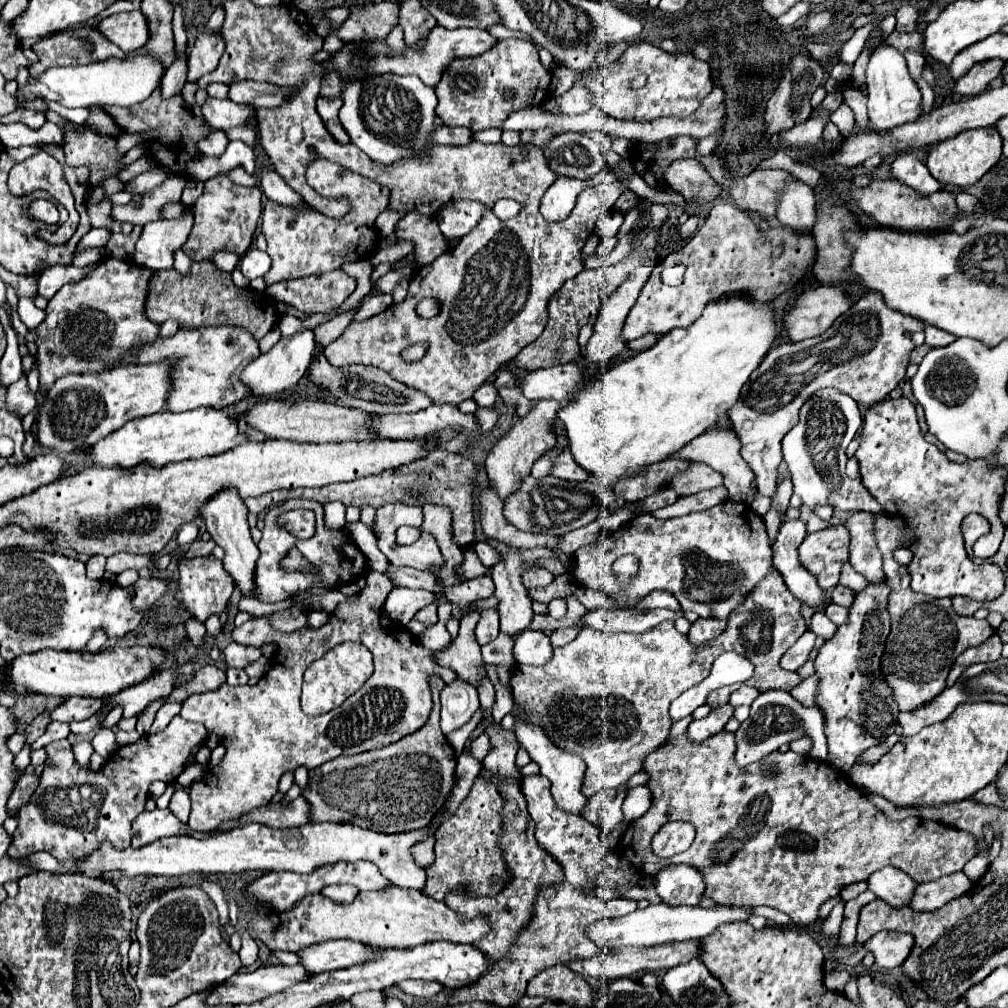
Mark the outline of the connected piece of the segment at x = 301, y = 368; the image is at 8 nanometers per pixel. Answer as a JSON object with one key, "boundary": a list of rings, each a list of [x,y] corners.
{"boundary":[[[310,329],[302,331],[302,333],[296,333],[292,337],[284,337],[268,353],[254,359],[254,363],[250,363],[242,371],[242,383],[256,397],[282,395],[282,393],[290,391],[304,377],[304,373],[308,371],[308,365],[314,357],[314,351],[316,351],[316,343],[314,343],[314,333]]]}

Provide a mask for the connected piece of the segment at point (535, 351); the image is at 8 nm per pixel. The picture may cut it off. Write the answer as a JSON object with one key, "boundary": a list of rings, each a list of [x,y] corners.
{"boundary":[[[636,253],[636,255],[628,255],[622,263],[612,265],[612,267],[584,269],[574,279],[566,281],[566,285],[562,285],[562,289],[558,289],[548,301],[548,323],[544,327],[544,333],[536,341],[528,343],[520,351],[520,355],[512,359],[512,365],[532,371],[532,369],[558,365],[558,363],[576,361],[580,355],[580,347],[578,347],[580,327],[586,323],[594,325],[594,319],[598,319],[598,307],[602,307],[602,299],[606,299],[606,295],[610,295],[610,291],[614,291],[614,287],[618,287],[620,283],[626,281],[630,267],[634,267],[634,263],[640,263],[638,257],[640,255]]]}

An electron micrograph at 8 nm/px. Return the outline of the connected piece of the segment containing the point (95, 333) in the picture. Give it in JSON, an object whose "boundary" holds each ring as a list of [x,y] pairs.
{"boundary":[[[106,257],[88,273],[86,279],[62,287],[50,299],[46,321],[36,329],[40,387],[44,391],[48,391],[54,381],[64,375],[104,371],[106,363],[110,363],[118,351],[126,351],[126,347],[146,343],[146,339],[154,339],[154,335],[158,335],[158,325],[150,323],[142,311],[142,303],[146,301],[146,279],[150,279],[150,275],[150,269]]]}

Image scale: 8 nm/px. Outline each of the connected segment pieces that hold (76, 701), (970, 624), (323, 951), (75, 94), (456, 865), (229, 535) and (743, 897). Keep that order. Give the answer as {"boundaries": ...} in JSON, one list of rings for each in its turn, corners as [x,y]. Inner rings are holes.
{"boundaries":[[[[66,697],[50,715],[54,721],[84,721],[92,717],[98,709],[102,707],[102,699],[92,699],[92,697]]],[[[876,515],[878,519],[878,549],[883,556],[883,570],[888,577],[890,597],[888,613],[894,615],[890,639],[886,641],[886,655],[882,657],[882,673],[890,687],[894,687],[894,697],[898,699],[900,711],[914,711],[924,707],[934,697],[946,689],[946,677],[956,657],[968,647],[984,643],[994,631],[988,621],[978,621],[974,617],[962,617],[954,613],[950,599],[934,599],[910,589],[910,573],[907,567],[900,567],[894,559],[894,551],[908,547],[914,541],[914,533],[898,517]]],[[[346,939],[316,943],[312,947],[296,951],[300,957],[300,965],[306,967],[308,973],[322,973],[322,971],[336,971],[346,969],[352,963],[366,961],[378,949],[362,947],[362,943],[350,943]]],[[[126,57],[124,61],[108,59],[102,63],[90,65],[76,65],[76,67],[52,67],[46,69],[40,77],[28,77],[26,85],[18,91],[16,101],[30,101],[30,99],[44,99],[56,101],[67,108],[90,107],[90,105],[118,105],[130,107],[142,103],[152,91],[160,85],[162,79],[162,65],[150,57]]],[[[482,773],[476,775],[468,797],[460,803],[452,817],[448,817],[436,831],[436,861],[426,869],[426,895],[442,901],[444,895],[456,885],[466,885],[470,895],[496,895],[502,891],[510,879],[508,867],[502,859],[502,849],[498,843],[500,833],[500,811],[502,799],[492,781],[484,779]]],[[[222,491],[222,495],[216,495],[214,499],[210,499],[210,503],[206,503],[206,507],[202,507],[202,519],[206,521],[206,531],[212,535],[216,545],[220,545],[226,551],[222,559],[226,573],[232,577],[234,585],[242,591],[242,597],[256,597],[254,571],[260,551],[250,537],[250,527],[246,517],[248,517],[246,505],[242,499],[238,499],[238,495],[234,495],[234,491]]],[[[720,731],[704,743],[694,743],[686,733],[670,739],[664,747],[650,753],[644,761],[644,771],[650,773],[648,787],[652,791],[652,805],[640,817],[634,819],[624,831],[618,847],[622,855],[644,875],[656,875],[662,867],[688,863],[698,867],[706,881],[706,897],[714,899],[720,905],[768,905],[786,913],[792,923],[806,927],[820,919],[818,911],[822,903],[840,895],[842,887],[868,879],[874,871],[894,865],[908,873],[916,883],[910,907],[914,911],[932,911],[946,901],[952,901],[964,895],[972,881],[962,871],[968,859],[974,857],[976,847],[970,833],[946,827],[938,821],[926,821],[918,817],[906,817],[902,821],[890,821],[862,789],[854,787],[848,777],[820,761],[814,761],[806,755],[794,751],[774,751],[768,757],[768,763],[776,763],[778,775],[766,779],[760,775],[762,765],[768,763],[750,763],[748,767],[736,765],[732,757],[734,733]],[[668,821],[690,821],[696,827],[696,839],[686,853],[674,855],[672,859],[660,859],[652,853],[650,841],[654,833]]]]}

